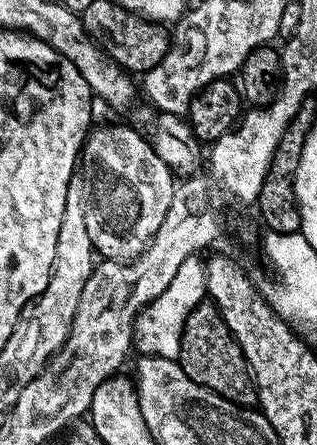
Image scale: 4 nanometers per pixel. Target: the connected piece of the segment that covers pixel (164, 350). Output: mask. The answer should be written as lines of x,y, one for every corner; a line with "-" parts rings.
195,256
180,265
175,279
165,288
158,299
148,303
135,317
133,349
142,356
177,359
180,352
180,336
184,332
184,320
188,312
207,297
206,267
201,257

